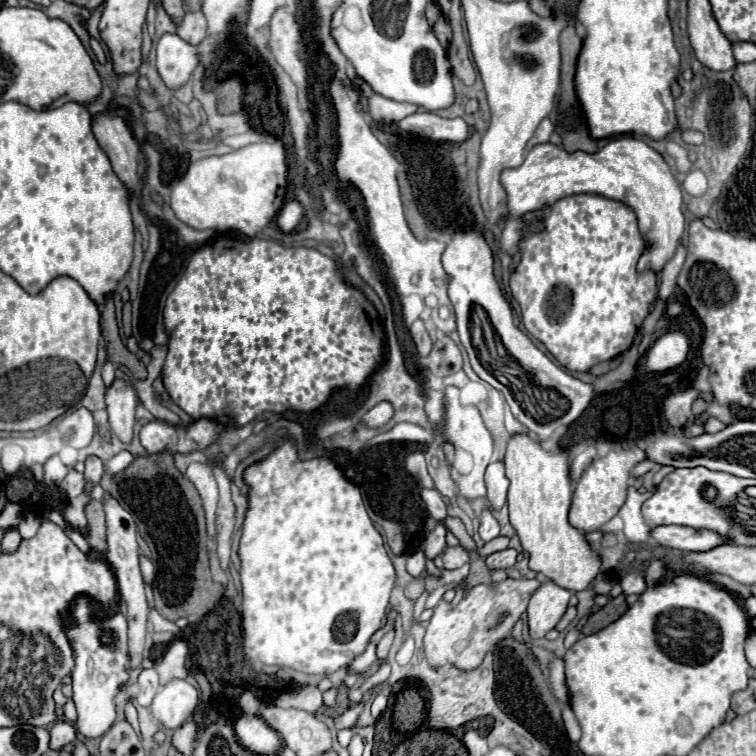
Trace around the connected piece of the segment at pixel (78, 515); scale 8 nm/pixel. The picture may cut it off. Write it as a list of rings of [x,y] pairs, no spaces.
[[[78,496],[76,500],[70,502],[70,506],[68,506],[66,512],[64,512],[66,522],[68,522],[74,530],[84,530],[84,528],[88,526],[88,522],[86,522],[86,518],[84,518],[84,512],[82,512],[88,500],[90,500],[88,496]]]

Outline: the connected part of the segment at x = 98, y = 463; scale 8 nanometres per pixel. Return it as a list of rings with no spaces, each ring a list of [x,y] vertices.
[[[88,456],[86,458],[86,470],[84,470],[84,476],[86,476],[88,484],[100,482],[102,474],[104,474],[104,462],[98,456]]]

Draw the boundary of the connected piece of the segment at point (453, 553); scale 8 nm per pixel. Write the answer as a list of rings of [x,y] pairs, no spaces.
[[[448,546],[444,550],[442,558],[444,558],[444,568],[454,570],[454,568],[460,568],[462,564],[466,564],[470,560],[470,552],[462,546]]]

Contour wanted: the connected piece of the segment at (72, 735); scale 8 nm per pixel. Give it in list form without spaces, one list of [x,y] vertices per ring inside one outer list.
[[[54,722],[52,728],[50,728],[50,736],[52,736],[50,748],[52,748],[54,752],[60,752],[64,746],[72,744],[72,742],[78,738],[76,728],[74,728],[74,724],[70,724],[70,722]]]

